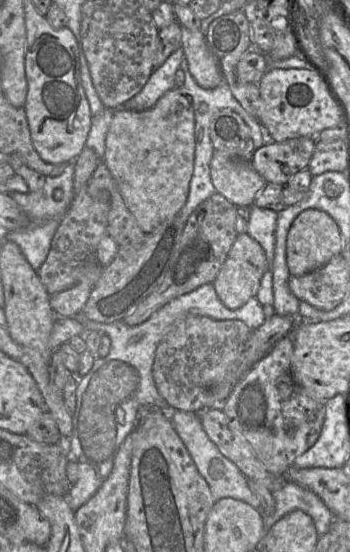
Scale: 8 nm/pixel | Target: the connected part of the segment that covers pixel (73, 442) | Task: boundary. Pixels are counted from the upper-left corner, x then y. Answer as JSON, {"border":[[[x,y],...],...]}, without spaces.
{"border":[[[209,283],[171,300],[149,319],[138,325],[130,326],[122,321],[112,323],[98,323],[90,320],[80,321],[84,331],[81,334],[82,336],[93,331],[100,332],[110,338],[110,349],[106,357],[96,358],[91,369],[77,380],[74,411],[71,414],[72,430],[69,438],[66,439],[66,449],[71,459],[67,466],[67,477],[71,486],[65,498],[73,511],[84,505],[111,473],[114,457],[123,441],[134,430],[139,411],[145,407],[166,408],[168,406],[159,395],[153,379],[152,368],[155,352],[169,329],[188,316],[204,316],[217,321],[238,320],[245,323],[252,330],[260,327],[267,319],[263,306],[255,298],[251,298],[239,309],[228,309],[219,300],[214,286]]]}

